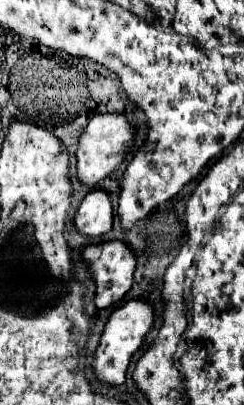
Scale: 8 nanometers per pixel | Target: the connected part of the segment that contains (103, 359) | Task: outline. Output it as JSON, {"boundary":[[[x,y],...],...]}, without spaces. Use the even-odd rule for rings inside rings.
{"boundary":[[[129,300],[121,304],[111,316],[109,322],[105,324],[105,330],[101,334],[101,342],[95,350],[95,360],[93,360],[93,372],[103,384],[111,386],[121,386],[125,382],[125,372],[129,368],[131,356],[139,350],[141,338],[151,330],[153,326],[153,308],[145,300]]]}

